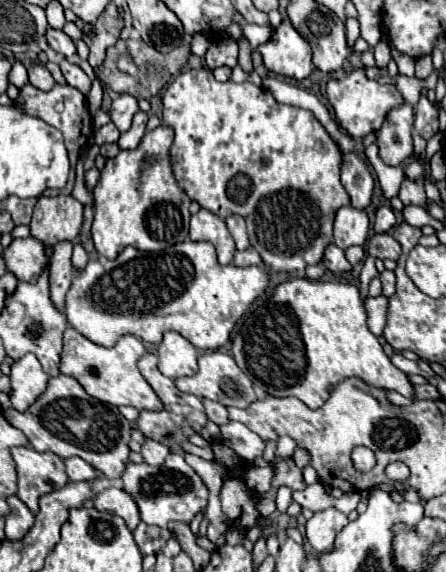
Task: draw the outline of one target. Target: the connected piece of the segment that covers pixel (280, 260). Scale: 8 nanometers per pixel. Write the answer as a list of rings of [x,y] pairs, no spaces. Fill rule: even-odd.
[[[189,69],[189,71],[181,71],[175,81],[165,89],[163,93],[163,125],[171,127],[175,133],[173,139],[173,147],[169,151],[171,163],[173,163],[173,175],[179,183],[179,187],[189,195],[191,201],[197,201],[203,209],[209,209],[211,213],[215,213],[217,217],[225,219],[229,215],[241,215],[247,223],[247,233],[249,233],[249,241],[253,245],[253,249],[261,255],[263,263],[267,267],[271,267],[273,271],[301,271],[307,265],[317,265],[323,259],[325,247],[333,241],[333,219],[339,207],[349,205],[349,195],[341,185],[341,161],[343,161],[343,153],[339,151],[337,143],[331,139],[331,135],[323,129],[323,125],[315,119],[315,115],[307,109],[301,107],[291,107],[291,105],[281,105],[275,101],[275,97],[263,89],[257,87],[249,81],[245,83],[233,83],[231,79],[221,83],[213,77],[211,69]]]

